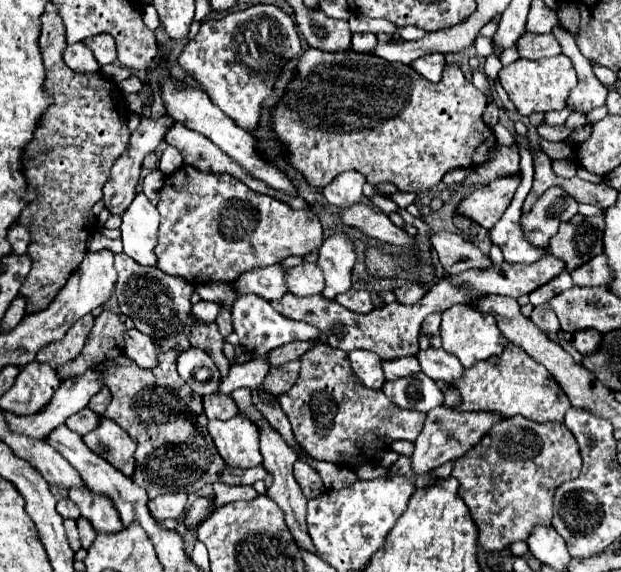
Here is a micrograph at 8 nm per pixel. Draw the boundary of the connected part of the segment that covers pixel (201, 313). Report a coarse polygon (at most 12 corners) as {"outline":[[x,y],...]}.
{"outline":[[198,301],[192,315],[198,321],[212,323],[222,303]]}

